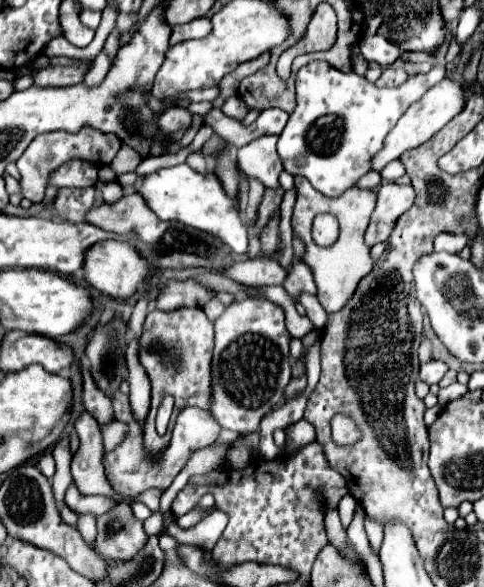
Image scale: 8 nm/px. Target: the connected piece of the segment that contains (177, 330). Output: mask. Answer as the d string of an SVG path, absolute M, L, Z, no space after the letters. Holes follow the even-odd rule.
M179 307L175 311L159 311L153 309L143 327L141 335L141 349L139 349L139 359L141 365L145 367L151 385L153 385L153 395L151 395L151 411L145 419L145 447L151 453L159 453L169 445L171 431L175 425L175 419L185 405L209 409L209 397L211 397L211 353L213 353L213 323L205 317L201 307ZM165 395L175 397L175 409L173 417L169 423L169 429L165 435L153 433L153 417L157 413L157 407Z

